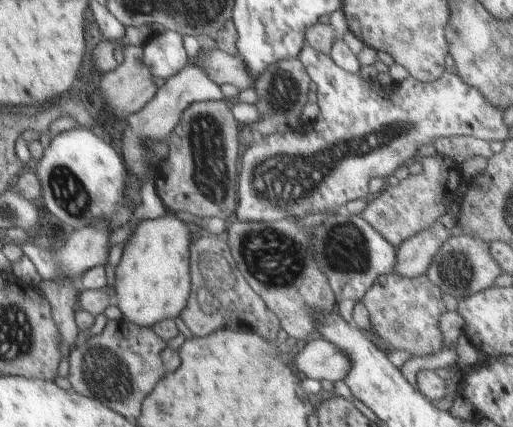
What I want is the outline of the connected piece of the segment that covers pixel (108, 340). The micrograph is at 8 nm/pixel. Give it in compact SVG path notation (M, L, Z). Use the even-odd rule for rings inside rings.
M124 319L120 320L122 320L122 325L128 325L128 327L122 327L122 333L118 327L120 325L118 320L108 320L102 332L88 337L86 341L88 345L96 343L96 347L100 345L100 347L112 349L112 353L116 353L124 361L124 365L130 371L130 379L132 379L132 395L140 395L140 401L142 401L152 391L160 377L164 375L164 371L162 371L162 362L164 361L161 358L161 353L166 349L166 345L163 339L157 336L150 327L139 326L134 322L124 321Z

